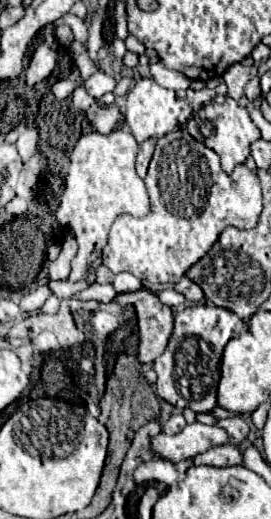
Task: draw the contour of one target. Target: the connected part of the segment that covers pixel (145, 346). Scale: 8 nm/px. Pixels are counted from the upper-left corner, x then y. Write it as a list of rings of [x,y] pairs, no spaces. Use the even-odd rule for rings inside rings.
[[[148,290],[118,294],[114,302],[134,306],[140,332],[138,360],[142,364],[154,362],[164,352],[172,334],[172,310]]]

